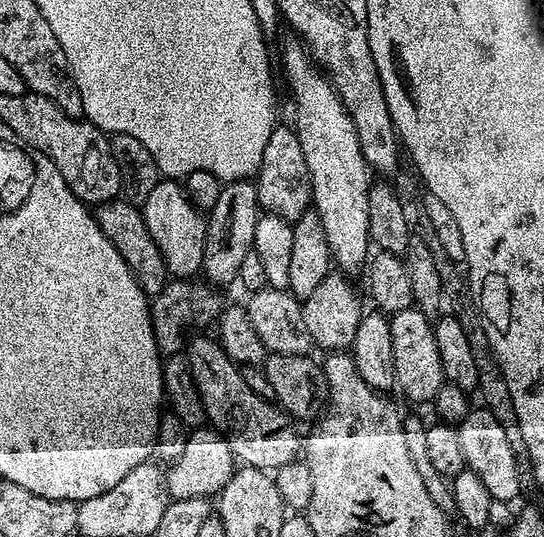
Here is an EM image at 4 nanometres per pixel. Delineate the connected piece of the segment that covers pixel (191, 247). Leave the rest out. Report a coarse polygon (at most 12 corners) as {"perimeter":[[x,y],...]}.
{"perimeter":[[174,178],[140,207],[167,273],[182,282],[204,262],[207,217]]}

